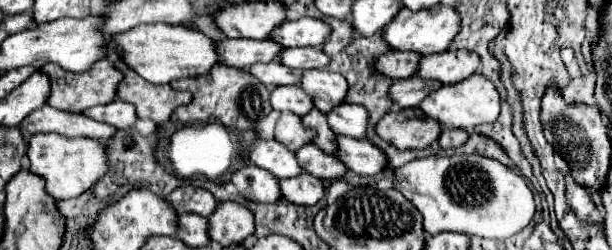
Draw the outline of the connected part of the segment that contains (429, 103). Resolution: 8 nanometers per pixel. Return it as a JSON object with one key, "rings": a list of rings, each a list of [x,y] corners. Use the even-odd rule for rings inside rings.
{"rings":[[[471,74],[469,78],[457,82],[455,86],[441,86],[439,90],[431,92],[421,104],[419,110],[427,116],[437,120],[441,126],[463,128],[468,133],[473,133],[477,124],[495,122],[499,116],[499,92],[483,74]]]}

